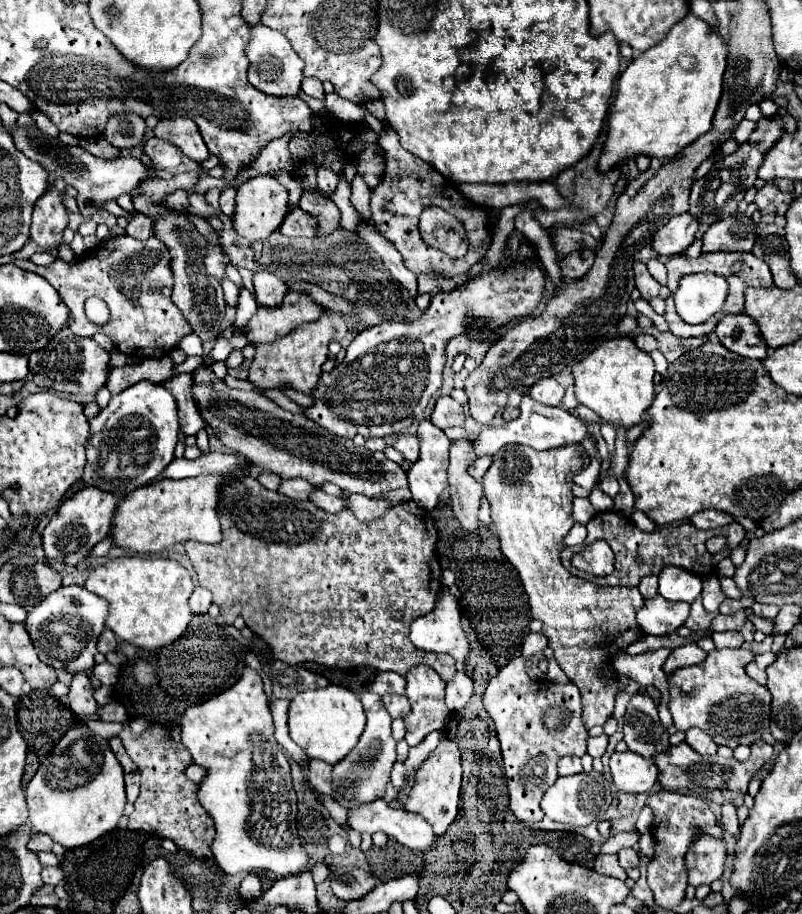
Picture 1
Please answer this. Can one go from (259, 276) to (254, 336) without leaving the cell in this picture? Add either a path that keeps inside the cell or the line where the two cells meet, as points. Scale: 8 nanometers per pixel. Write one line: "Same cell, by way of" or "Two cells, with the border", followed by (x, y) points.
Two cells, with the border (260, 306), (273, 307), (281, 305), (281, 302), (283, 301), (285, 294), (288, 293), (289, 290)

